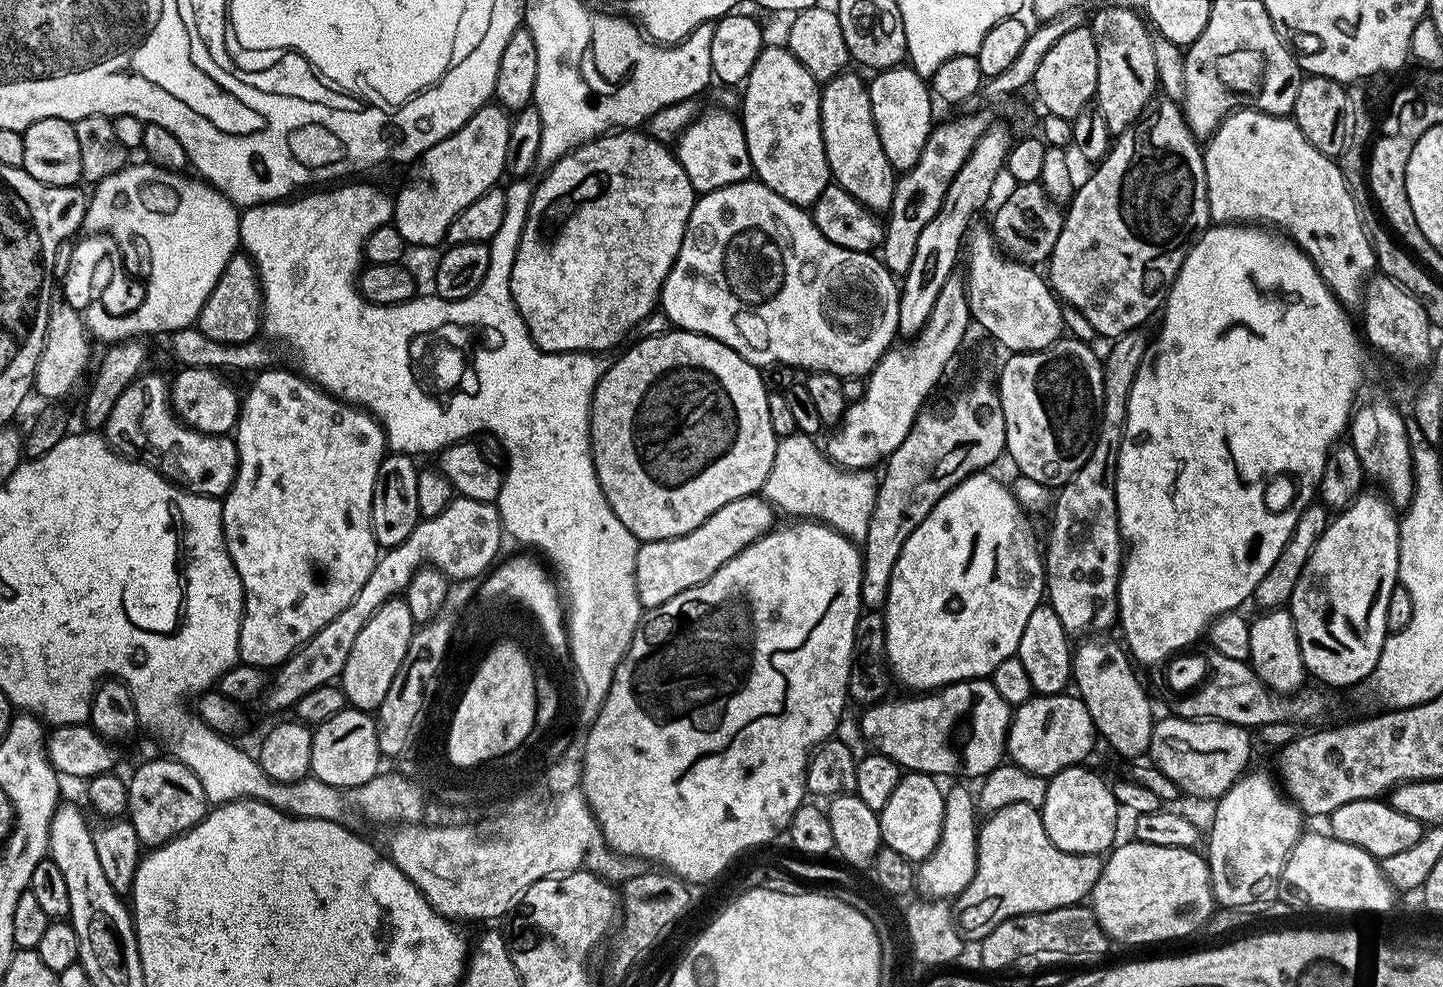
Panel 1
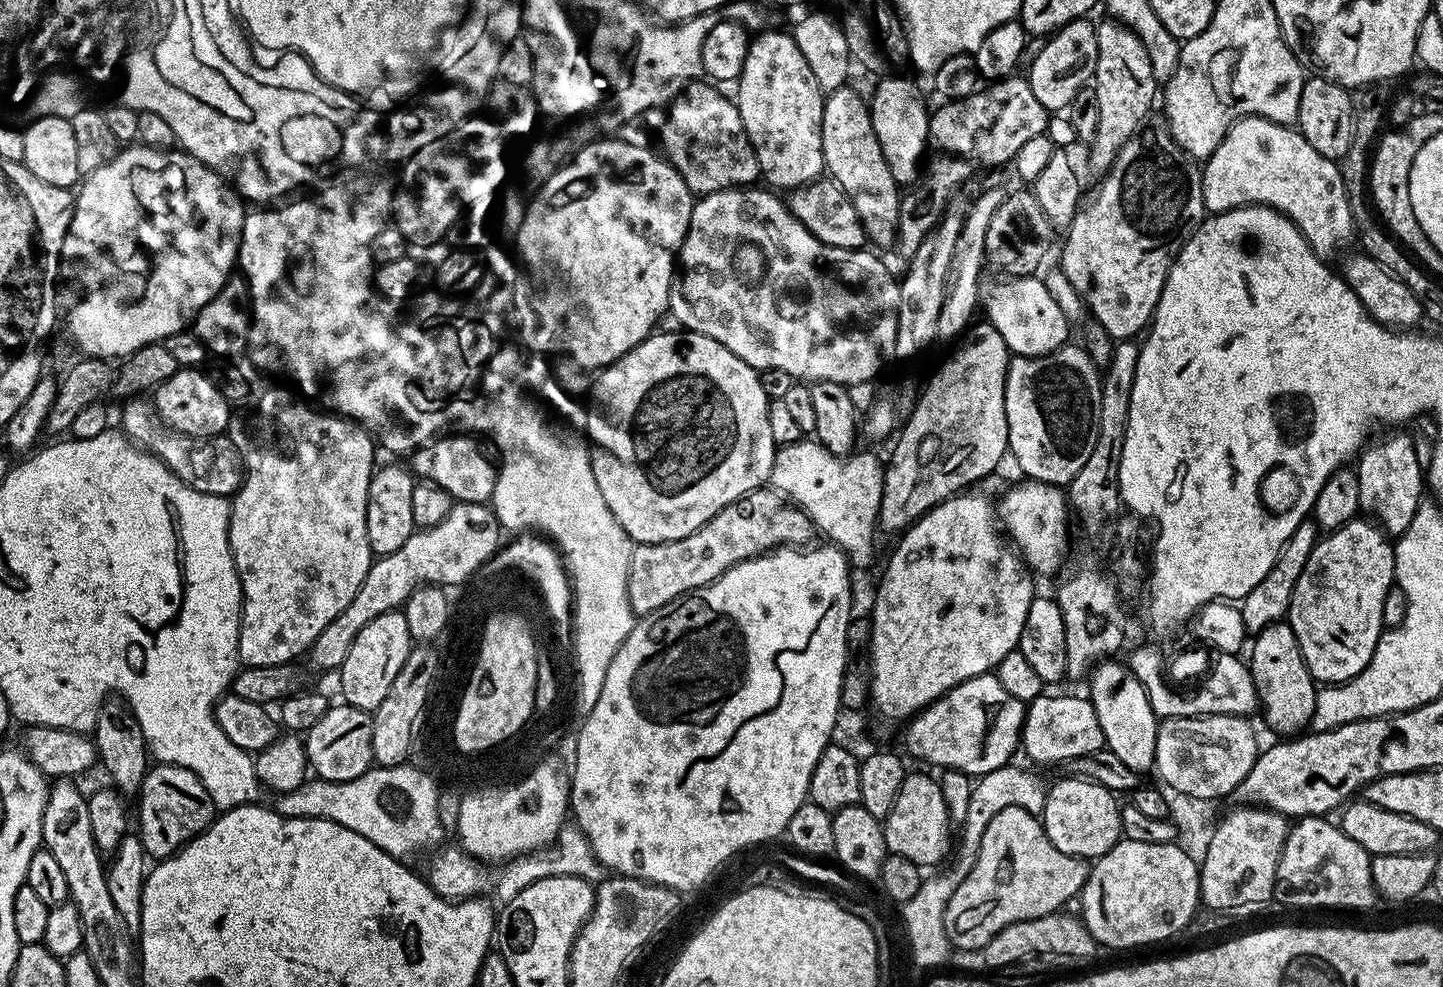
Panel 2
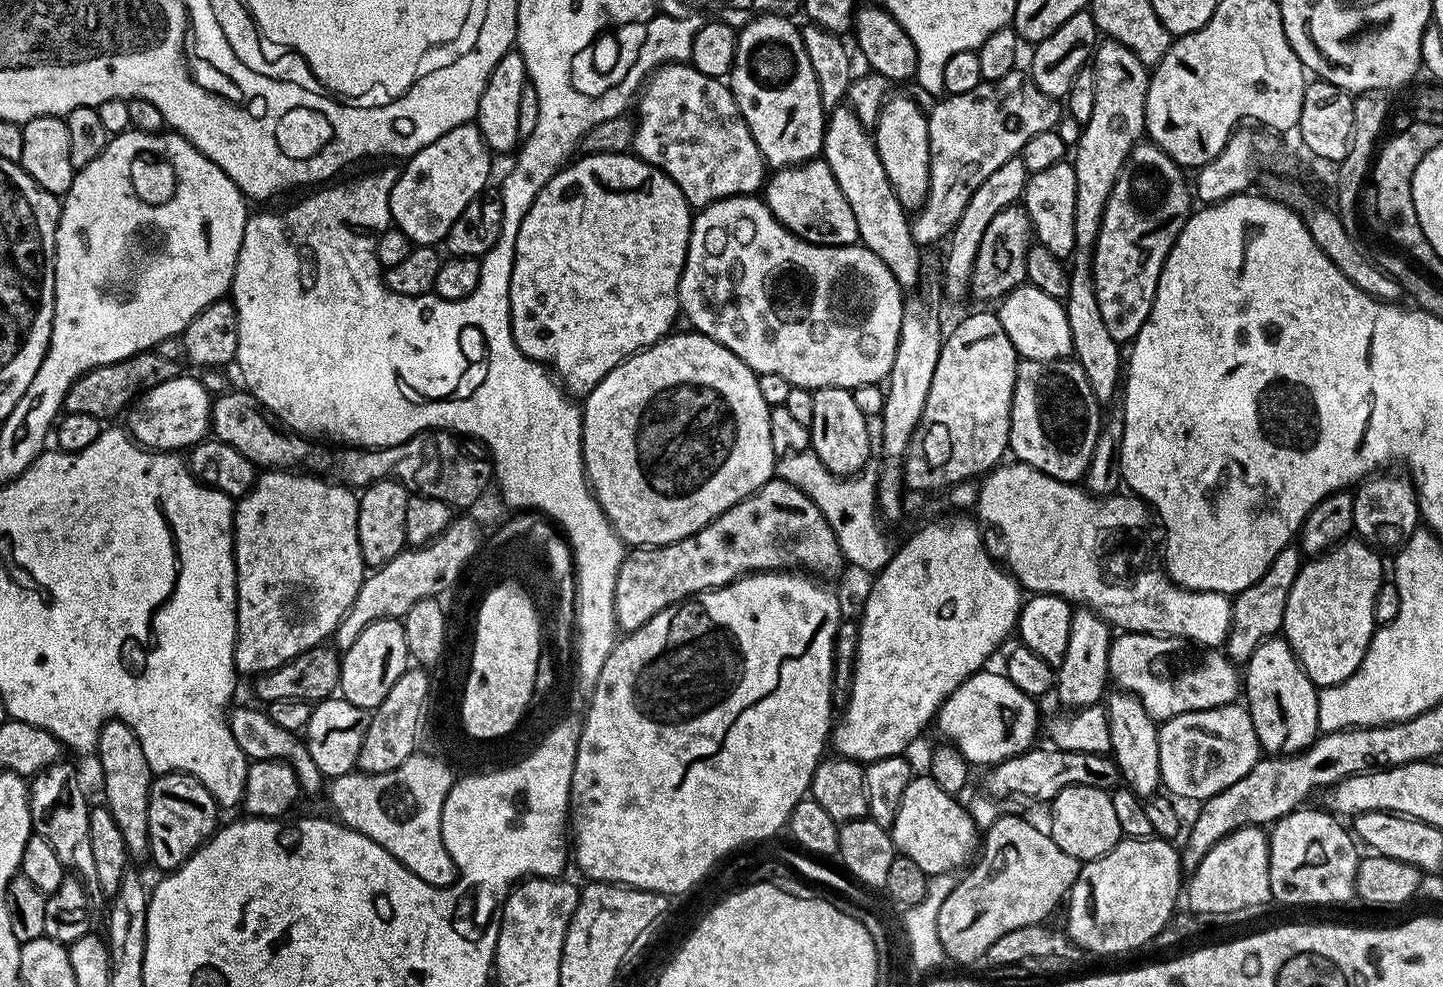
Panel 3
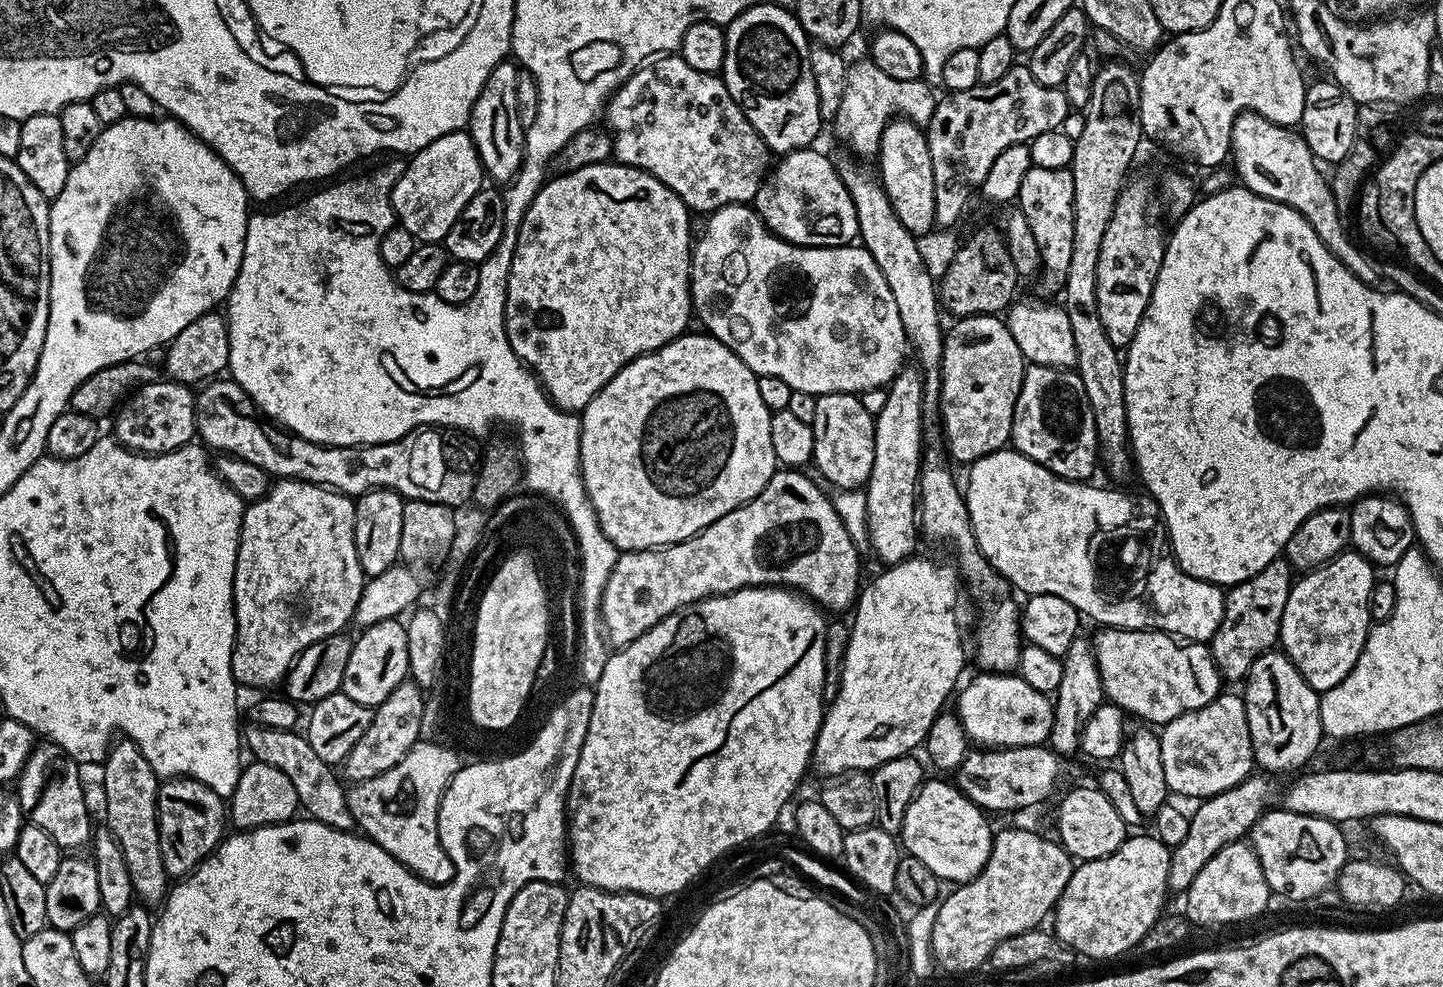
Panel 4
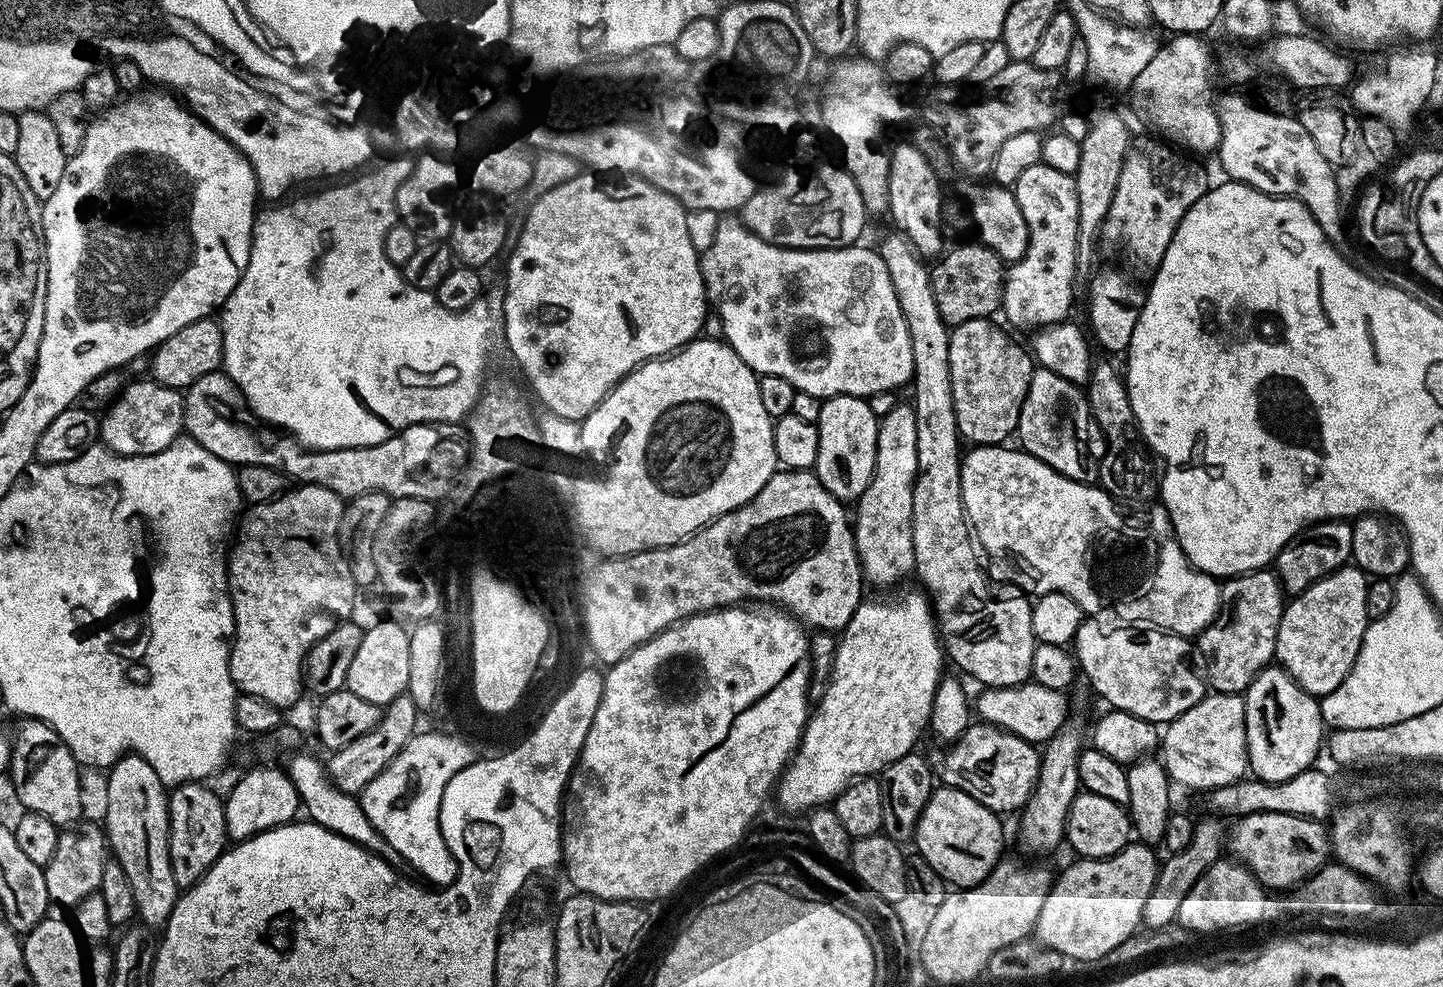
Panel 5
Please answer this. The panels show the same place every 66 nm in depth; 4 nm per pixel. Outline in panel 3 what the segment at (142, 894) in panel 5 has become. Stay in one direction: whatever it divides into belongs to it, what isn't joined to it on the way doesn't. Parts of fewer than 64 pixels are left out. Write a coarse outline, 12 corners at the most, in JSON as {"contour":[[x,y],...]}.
{"contour":[[107,720],[96,752],[129,857],[148,856],[154,773],[142,742]]}

